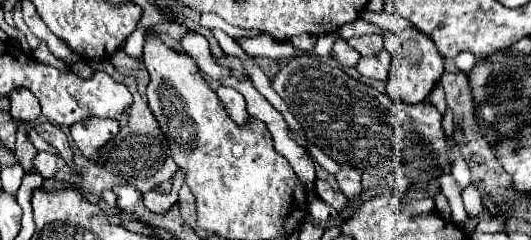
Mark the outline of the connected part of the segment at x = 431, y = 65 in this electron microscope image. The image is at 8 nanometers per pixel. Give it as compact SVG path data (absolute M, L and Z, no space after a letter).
M409 28L403 34L397 34L397 38L399 38L399 50L391 54L387 94L393 100L403 100L403 104L425 102L443 76L443 56L437 52L433 40L421 36L417 28Z

